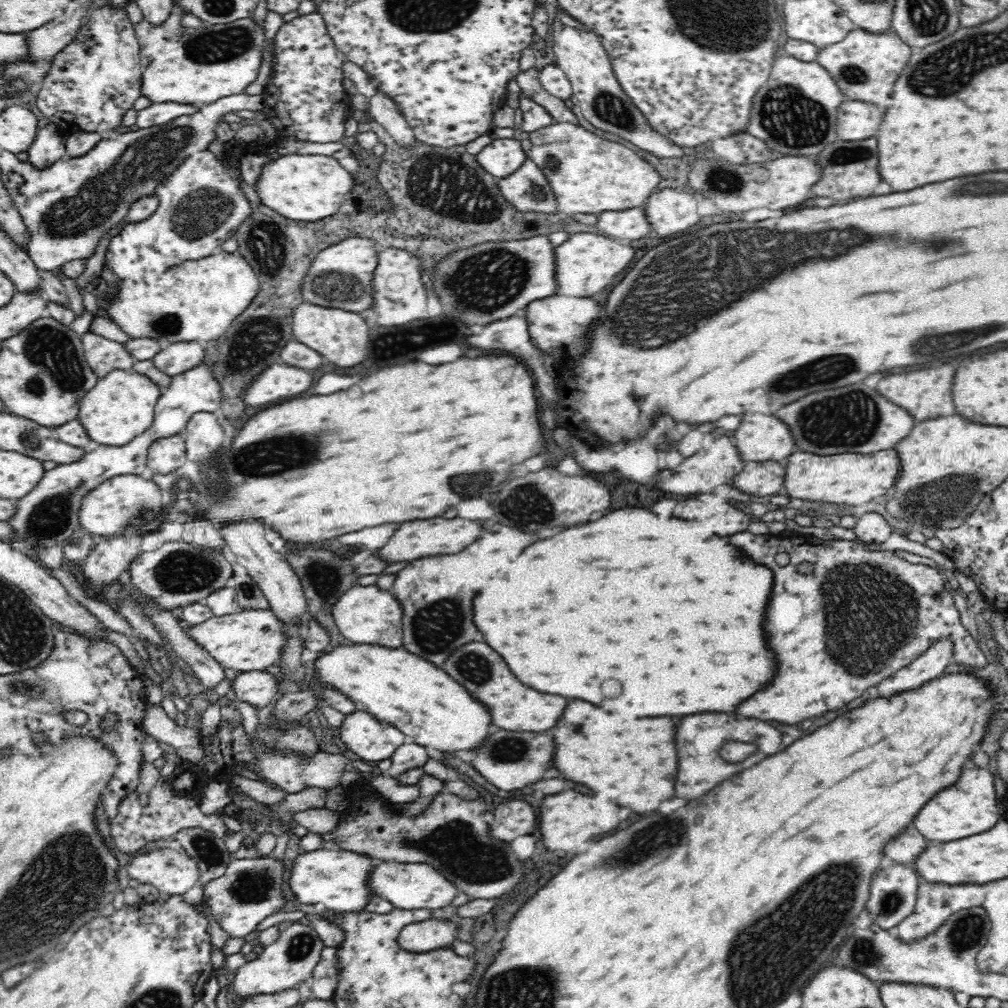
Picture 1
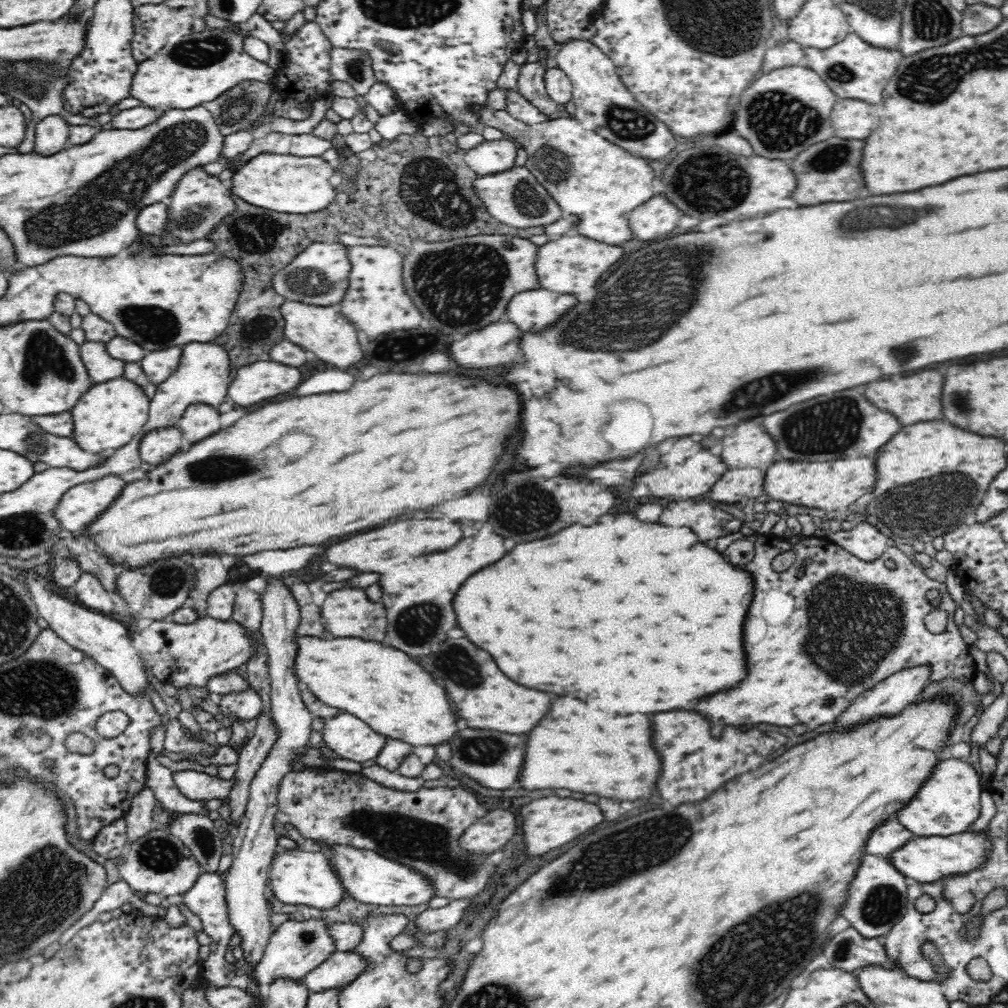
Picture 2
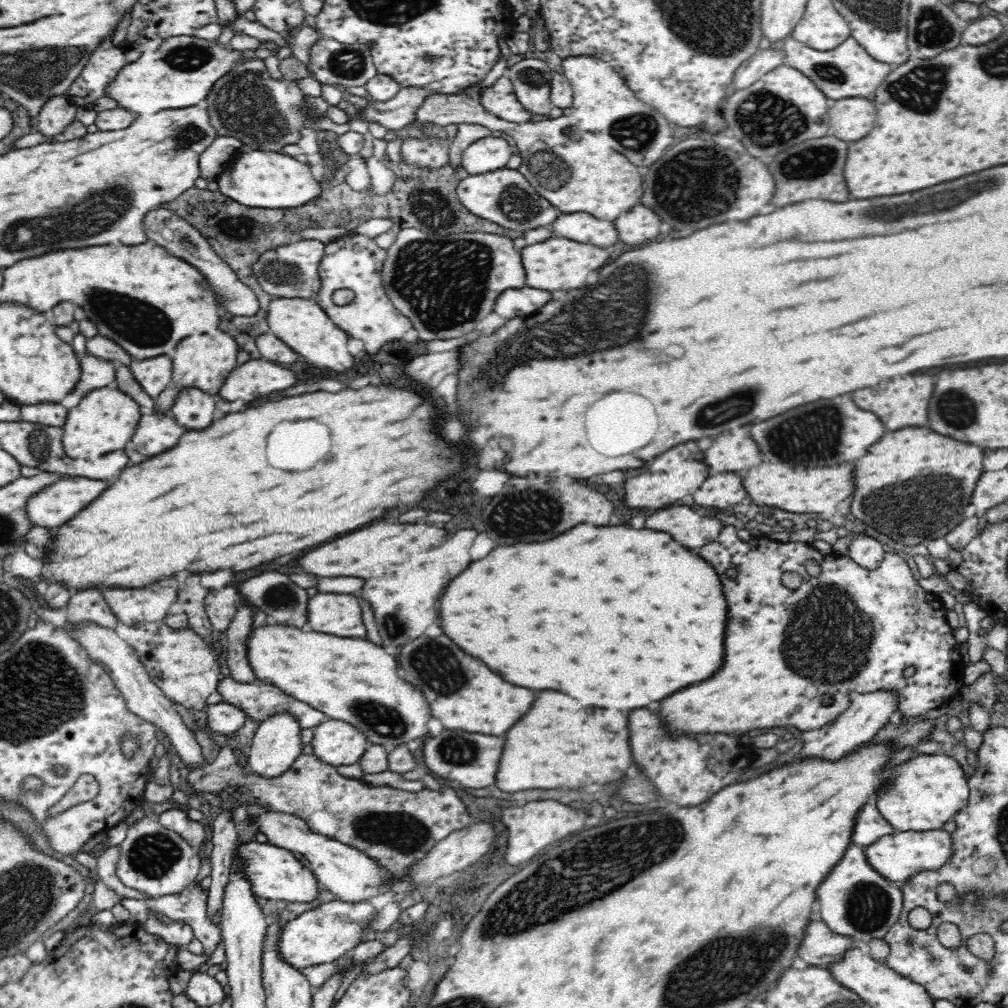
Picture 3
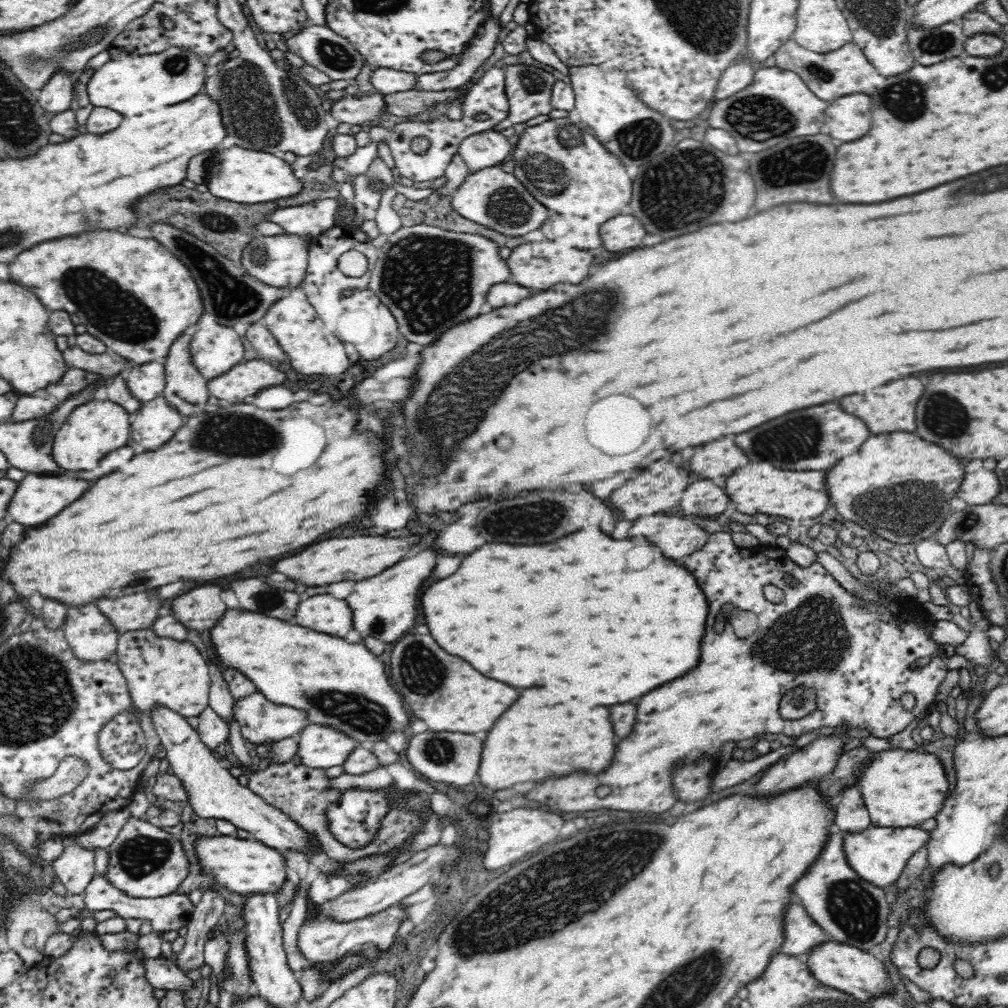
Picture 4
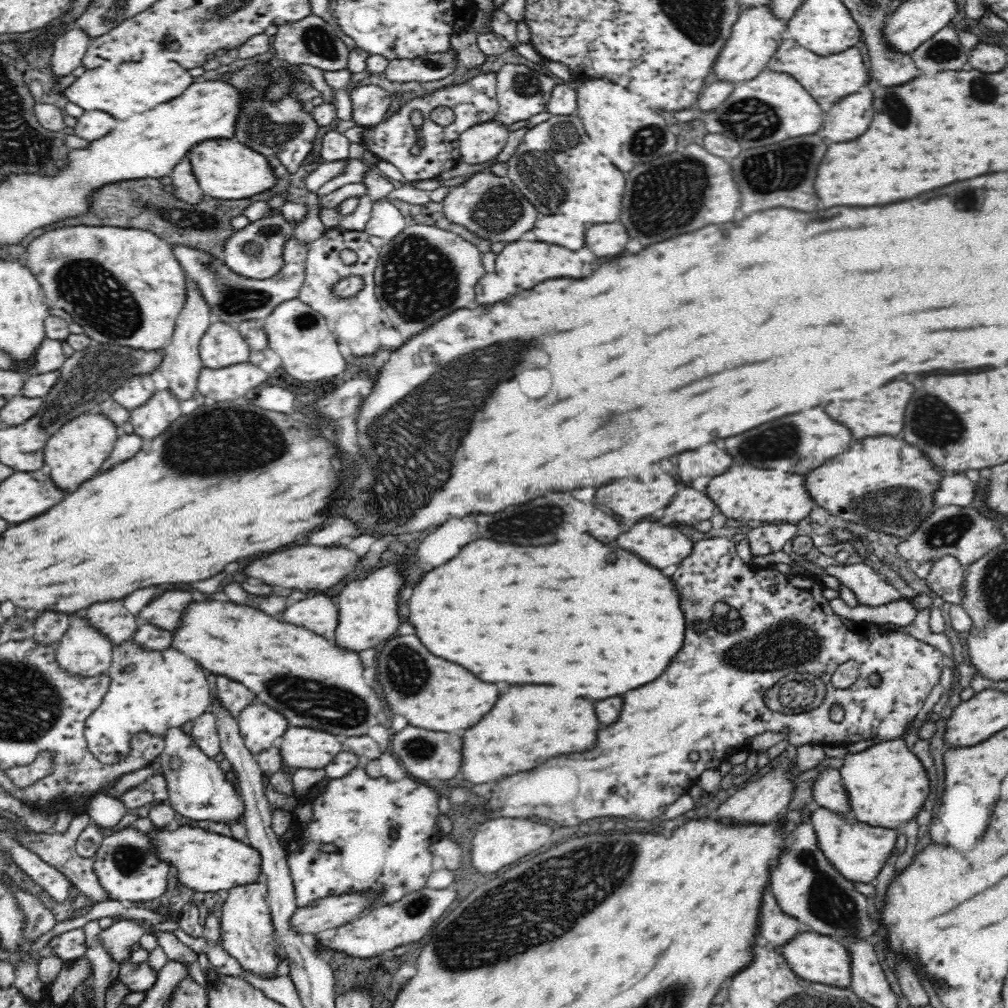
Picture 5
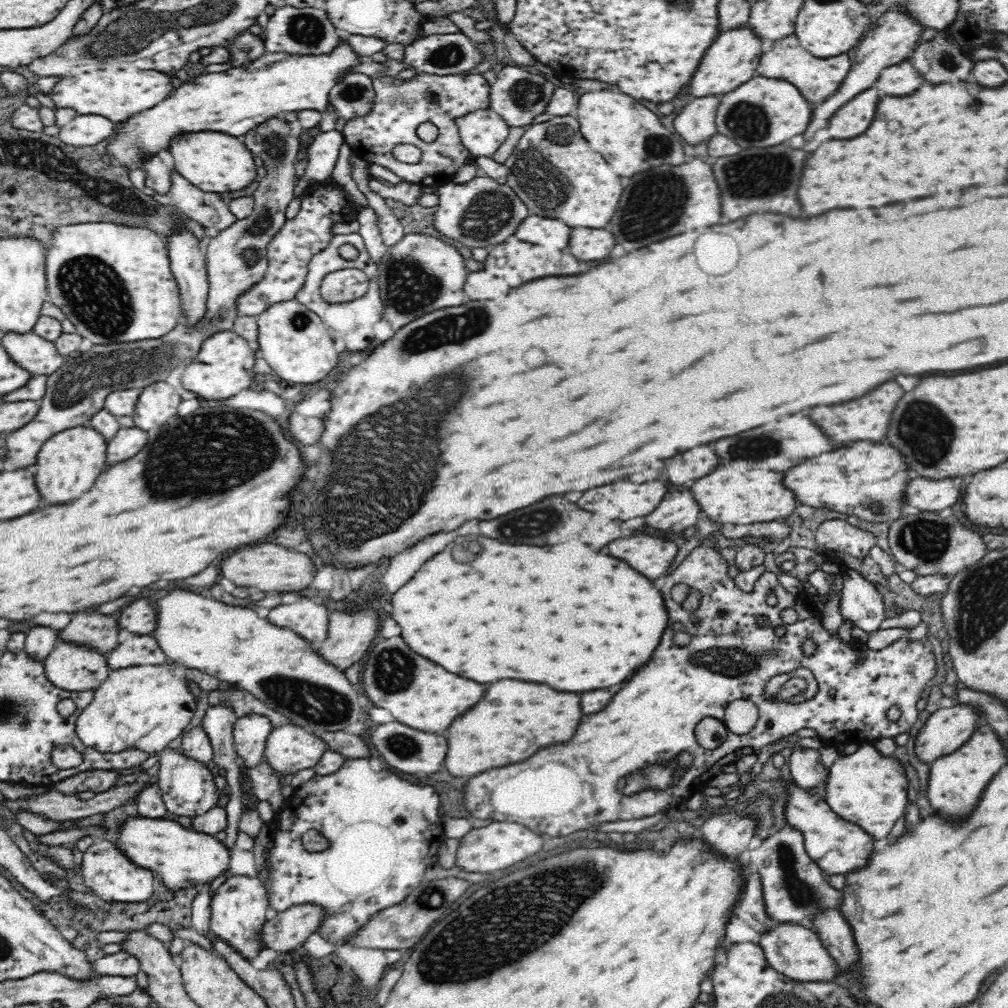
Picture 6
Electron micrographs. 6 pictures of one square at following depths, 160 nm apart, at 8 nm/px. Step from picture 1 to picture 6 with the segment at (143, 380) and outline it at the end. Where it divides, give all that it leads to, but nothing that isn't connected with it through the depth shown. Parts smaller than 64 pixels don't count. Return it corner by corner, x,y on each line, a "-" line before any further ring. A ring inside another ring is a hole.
77,426
51,436
36,458
34,481
42,500
50,504
68,504
88,492
106,466
106,446
104,437
88,426

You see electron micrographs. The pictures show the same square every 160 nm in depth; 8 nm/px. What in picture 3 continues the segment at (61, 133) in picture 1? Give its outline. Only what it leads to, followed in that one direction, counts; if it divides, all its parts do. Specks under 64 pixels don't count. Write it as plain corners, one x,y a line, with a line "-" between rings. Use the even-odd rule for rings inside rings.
66,94
48,98
36,116
37,130
48,138
63,133
68,124
76,120
76,108

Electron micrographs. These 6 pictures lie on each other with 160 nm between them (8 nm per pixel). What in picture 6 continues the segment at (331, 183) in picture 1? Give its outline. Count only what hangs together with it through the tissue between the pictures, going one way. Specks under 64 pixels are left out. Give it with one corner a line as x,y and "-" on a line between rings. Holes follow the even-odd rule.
212,130
182,134
182,136
170,138
168,151
174,159
176,171
204,192
228,193
232,192
232,190
246,188
250,182
258,180
256,168
259,162
256,157
246,145
238,140
238,137
233,137
229,134
217,133

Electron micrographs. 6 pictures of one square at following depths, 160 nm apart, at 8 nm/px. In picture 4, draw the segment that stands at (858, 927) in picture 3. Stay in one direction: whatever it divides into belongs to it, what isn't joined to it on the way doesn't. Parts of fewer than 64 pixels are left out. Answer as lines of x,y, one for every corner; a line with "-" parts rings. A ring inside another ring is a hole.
838,826
830,828
828,842
822,856
808,868
808,874
794,886
796,902
800,903
816,925
820,926
831,940
846,943
856,948
874,952
881,942
884,942
888,932
888,904
884,891
880,887
872,885
852,871
852,867
846,861
844,849
842,849
842,832

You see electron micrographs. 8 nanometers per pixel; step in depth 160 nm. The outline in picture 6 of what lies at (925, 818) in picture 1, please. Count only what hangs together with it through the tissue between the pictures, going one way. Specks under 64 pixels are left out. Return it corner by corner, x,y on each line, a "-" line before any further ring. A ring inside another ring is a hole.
865,743
853,754
842,754
836,759
829,768
826,785
821,789
819,795
839,818
860,826
864,832
872,834
874,840
880,840
880,838
890,834
896,820
904,814
908,801
907,788
908,780
900,762
892,757
884,758
880,756
869,743

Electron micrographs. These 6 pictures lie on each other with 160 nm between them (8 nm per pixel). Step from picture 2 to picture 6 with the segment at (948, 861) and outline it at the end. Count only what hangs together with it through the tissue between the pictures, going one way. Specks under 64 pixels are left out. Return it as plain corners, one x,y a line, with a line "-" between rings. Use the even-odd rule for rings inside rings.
796,782
790,783
787,789
785,814
786,825
801,830
804,837
804,848
808,857
828,874
848,874
866,866
874,838
866,834
860,826
839,818
826,801
822,800
819,793
806,788
798,787

